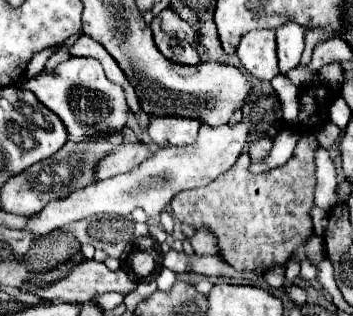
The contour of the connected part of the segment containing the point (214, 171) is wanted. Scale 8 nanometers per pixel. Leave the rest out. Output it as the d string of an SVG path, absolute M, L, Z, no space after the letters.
M260 96L258 102L252 104L250 114L236 126L218 126L212 128L208 124L200 126L198 138L194 144L188 146L166 146L156 150L146 162L136 166L132 172L108 178L108 180L98 180L92 182L80 190L74 190L70 196L52 200L48 202L40 212L32 214L28 218L28 224L24 232L32 234L34 238L42 234L50 234L56 228L62 228L70 222L84 220L88 216L98 216L98 214L110 214L110 216L128 216L134 208L144 208L148 216L158 216L170 200L180 194L182 190L206 186L212 180L216 180L220 174L224 174L232 164L238 160L244 144L248 142L250 134L256 130L256 124L262 122L262 118L272 112L274 108L274 98L272 96Z

